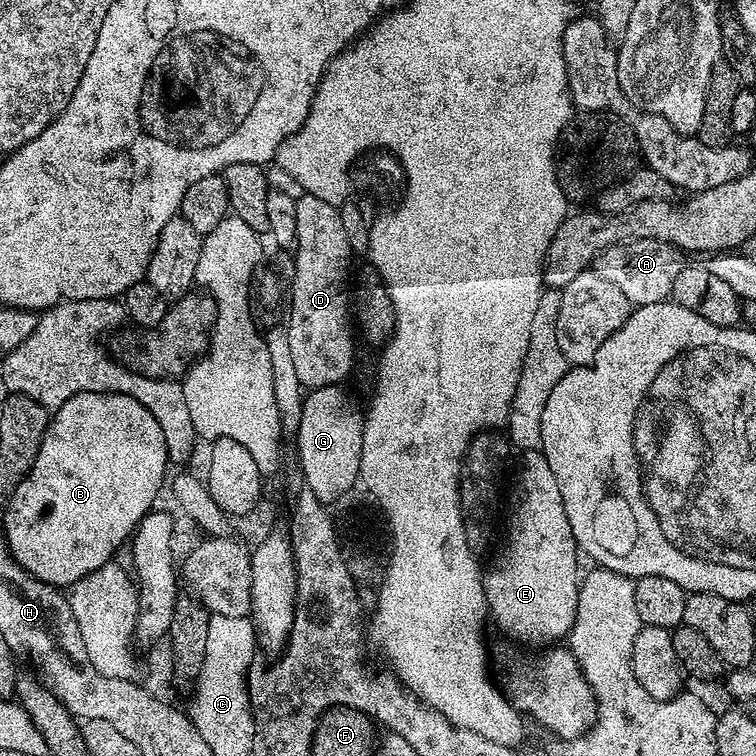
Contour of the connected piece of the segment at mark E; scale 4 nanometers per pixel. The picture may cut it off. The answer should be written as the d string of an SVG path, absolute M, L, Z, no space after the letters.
M528 450L523 453L524 456L520 460L520 473L516 476L516 485L512 488L512 497L507 497L506 500L506 508L508 504L508 537L504 540L504 549L500 552L500 557L497 558L496 561L492 564L492 569L485 571L483 573L484 577L484 597L486 598L486 602L488 603L487 615L490 617L491 623L492 620L497 624L498 627L501 628L502 631L505 632L506 635L509 636L512 640L517 640L520 644L540 644L536 646L552 646L557 642L563 641L565 637L567 637L568 633L572 631L572 627L574 626L574 614L578 614L578 594L580 593L580 581L582 579L581 572L582 568L579 568L576 565L576 556L578 557L578 541L574 538L574 530L572 529L572 523L570 522L570 518L566 518L566 506L564 505L564 494L558 490L558 478L554 476L554 470L550 470L550 462L546 462L546 458L544 457L544 453L539 450Z

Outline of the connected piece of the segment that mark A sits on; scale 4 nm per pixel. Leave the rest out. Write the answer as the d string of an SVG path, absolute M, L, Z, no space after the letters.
M630 240L615 244L602 250L594 261L594 271L614 282L614 286L626 294L633 306L665 303L671 297L674 282L685 266L685 253L672 244L663 244L657 240Z

